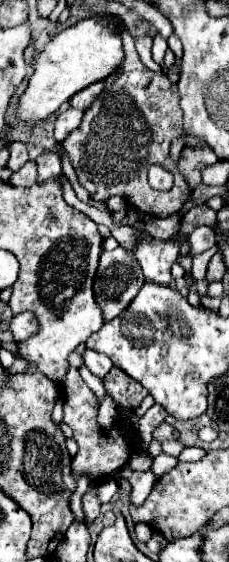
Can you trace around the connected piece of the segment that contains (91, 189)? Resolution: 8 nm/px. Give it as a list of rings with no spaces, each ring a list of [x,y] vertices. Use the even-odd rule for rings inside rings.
[[[121,26],[121,38],[125,48],[123,66],[105,78],[103,94],[91,104],[89,112],[85,112],[81,126],[63,140],[63,148],[69,154],[79,184],[91,198],[107,202],[111,196],[121,196],[143,214],[155,214],[159,218],[171,216],[177,214],[189,198],[189,186],[179,174],[177,164],[169,158],[171,142],[183,134],[181,96],[165,74],[155,74],[143,66],[125,26]],[[153,164],[173,174],[175,184],[169,192],[159,192],[149,186],[147,170]]]

